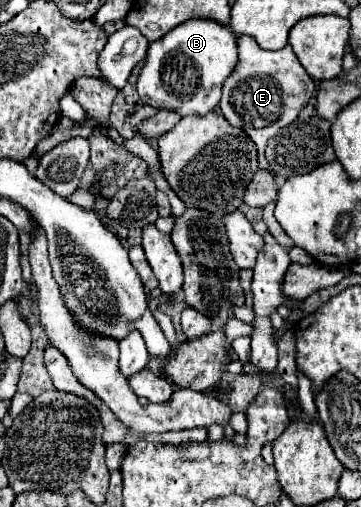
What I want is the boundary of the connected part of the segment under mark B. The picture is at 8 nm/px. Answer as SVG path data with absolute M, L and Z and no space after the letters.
M194 18L170 30L148 48L146 64L138 76L140 98L156 108L176 110L182 116L208 114L220 102L222 82L238 64L238 36L220 22Z

